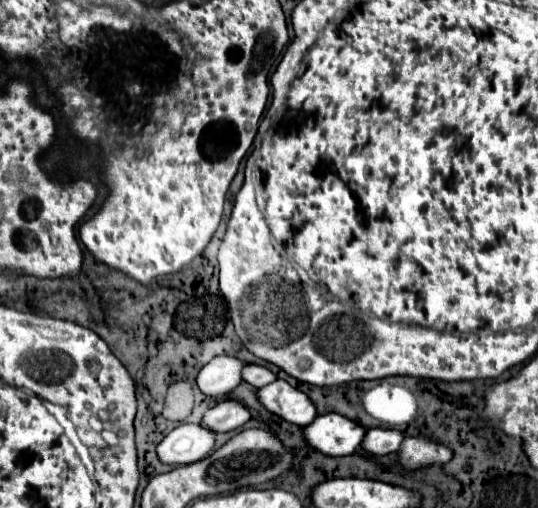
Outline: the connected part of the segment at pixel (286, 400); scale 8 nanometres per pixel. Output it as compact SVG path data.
M276 380L258 390L258 398L276 416L296 426L308 426L318 416L314 402L286 380Z

